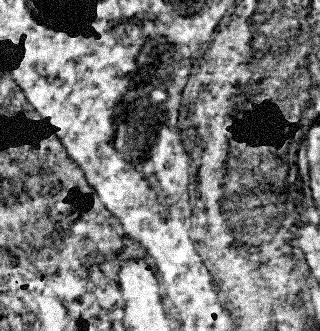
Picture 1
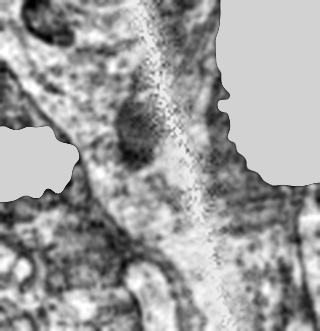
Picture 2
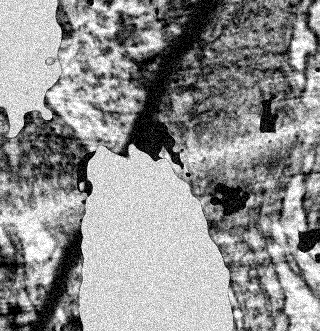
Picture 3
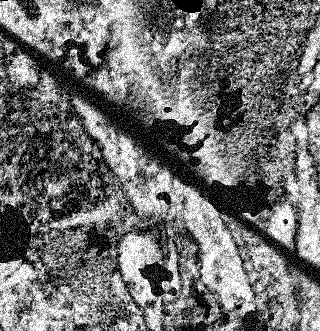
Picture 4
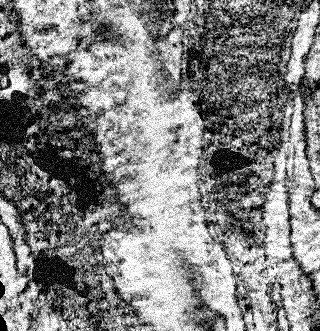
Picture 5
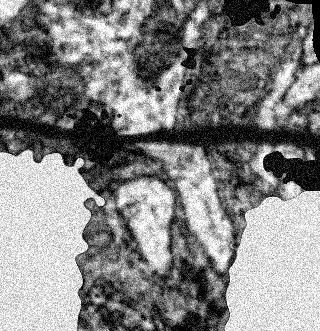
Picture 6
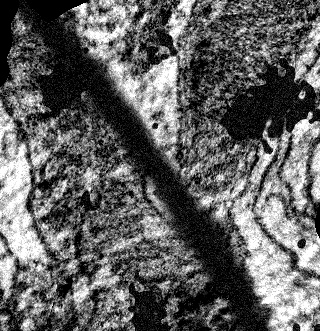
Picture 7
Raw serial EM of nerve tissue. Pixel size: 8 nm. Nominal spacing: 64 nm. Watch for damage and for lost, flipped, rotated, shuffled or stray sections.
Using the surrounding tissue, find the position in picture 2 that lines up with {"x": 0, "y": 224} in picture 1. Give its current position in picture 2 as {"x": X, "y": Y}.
{"x": 10, "y": 233}

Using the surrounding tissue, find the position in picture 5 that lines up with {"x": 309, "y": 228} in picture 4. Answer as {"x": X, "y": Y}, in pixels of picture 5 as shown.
{"x": 300, "y": 235}

